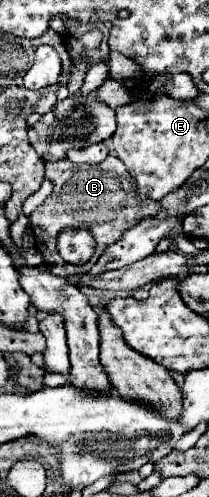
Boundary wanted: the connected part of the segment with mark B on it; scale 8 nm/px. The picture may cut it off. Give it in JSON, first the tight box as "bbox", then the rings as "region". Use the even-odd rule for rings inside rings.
{"bbox":[30,157,158,275],"region":[[[108,157],[102,163],[72,163],[70,159],[58,159],[46,163],[46,177],[52,179],[54,191],[50,197],[44,199],[42,205],[36,207],[30,215],[30,227],[36,237],[36,249],[42,253],[48,269],[56,275],[68,275],[70,265],[58,255],[56,239],[62,229],[76,227],[86,229],[92,233],[96,241],[96,255],[100,255],[130,223],[138,223],[146,215],[158,213],[158,203],[150,197],[142,197],[132,175],[124,169],[124,165],[116,157]]]}

